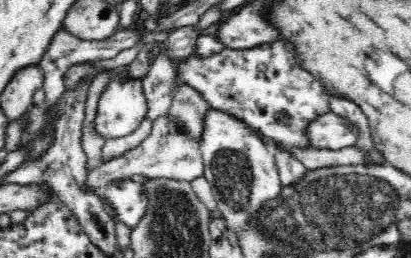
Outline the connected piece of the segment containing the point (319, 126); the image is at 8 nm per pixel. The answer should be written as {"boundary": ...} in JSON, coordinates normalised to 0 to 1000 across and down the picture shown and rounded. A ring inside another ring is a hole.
{"boundary":[[[810,430],[776,450],[752,488],[747,512],[747,523],[757,531],[752,547],[776,578],[864,570],[873,535],[888,519],[888,508],[876,504],[869,469],[854,469],[849,453],[822,446]]]}

